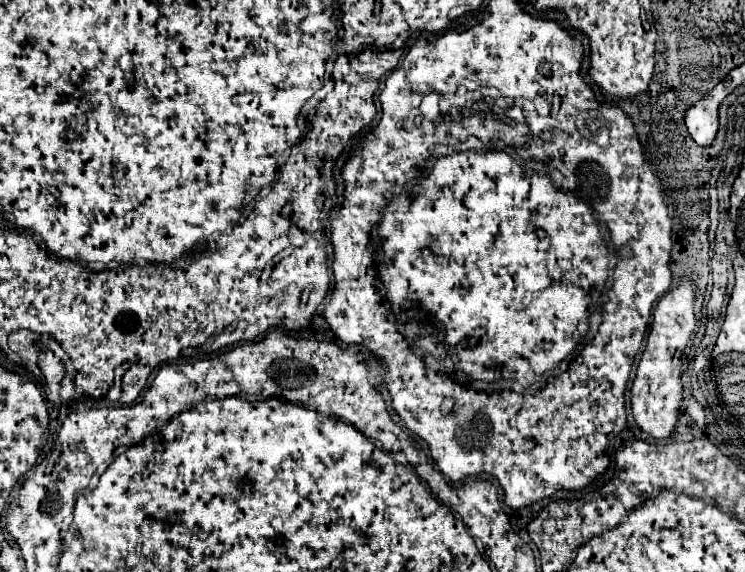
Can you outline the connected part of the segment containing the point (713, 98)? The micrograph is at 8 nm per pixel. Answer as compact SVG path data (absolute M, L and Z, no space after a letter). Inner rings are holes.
M717 89L707 93L697 105L693 105L685 115L685 125L693 141L701 147L713 145L719 131L719 101Z

